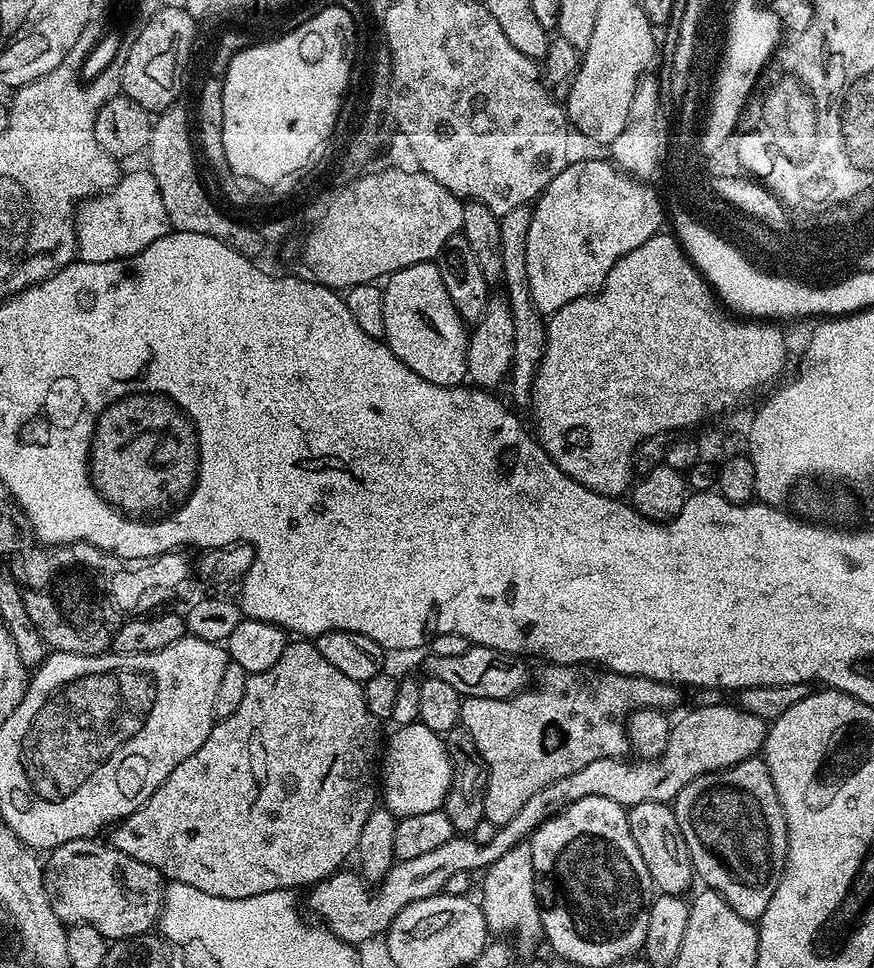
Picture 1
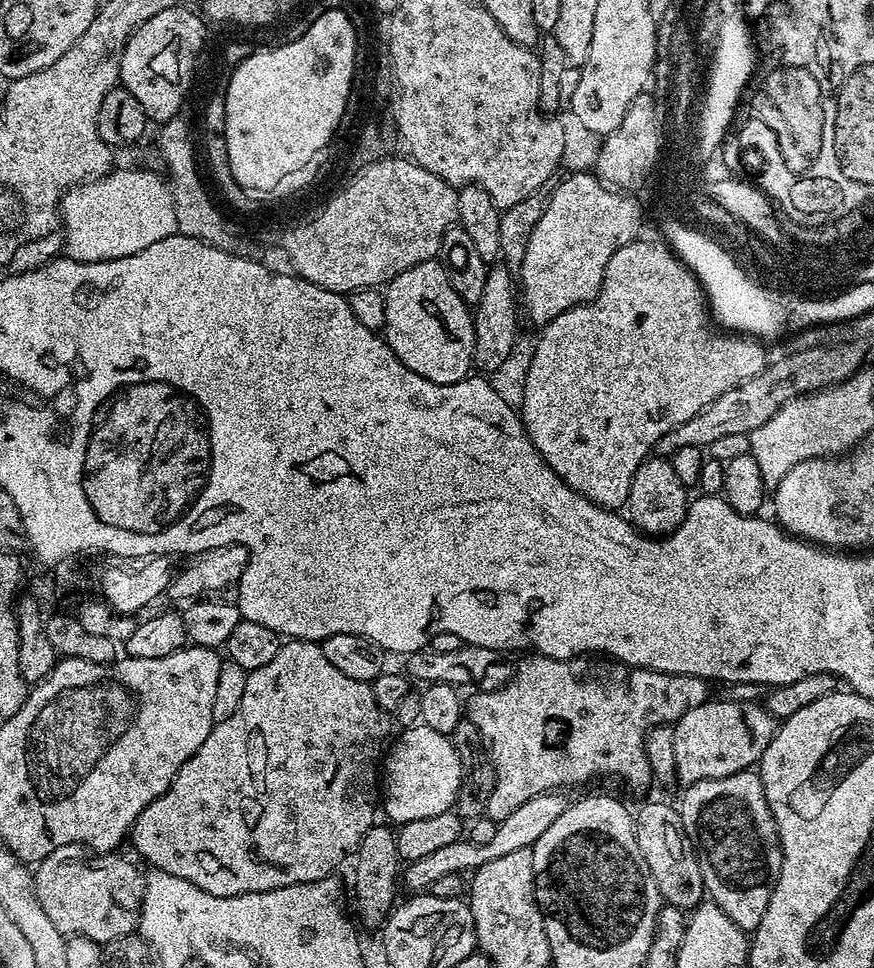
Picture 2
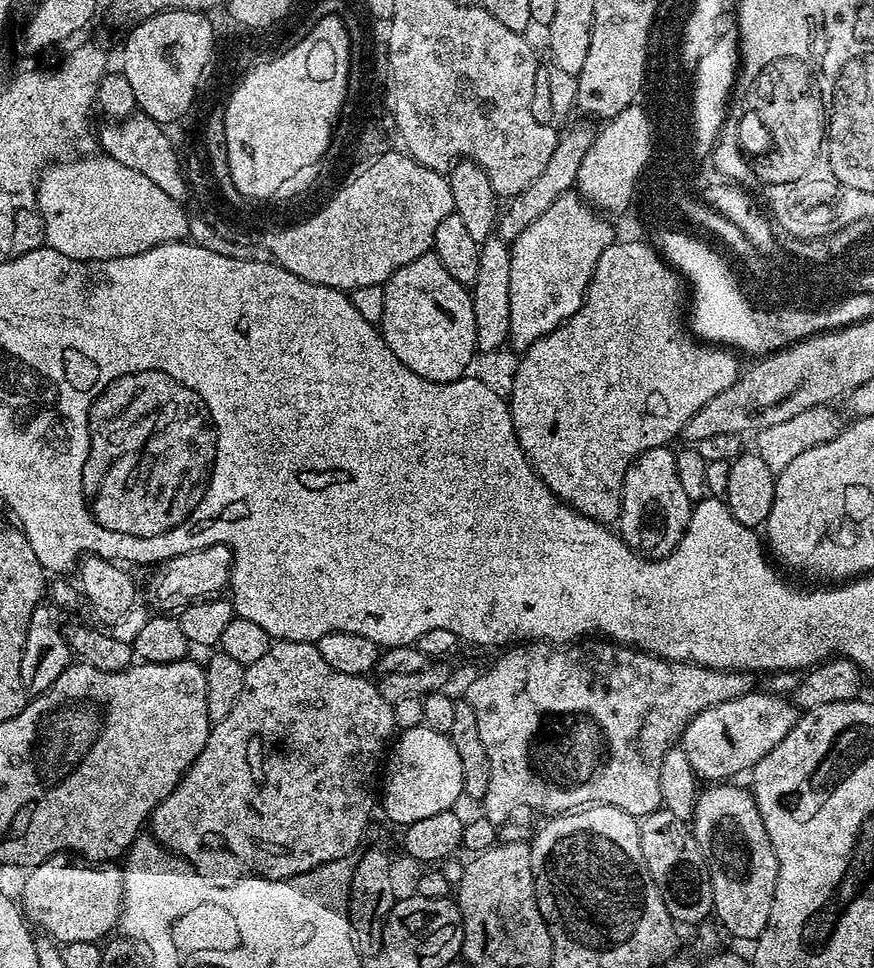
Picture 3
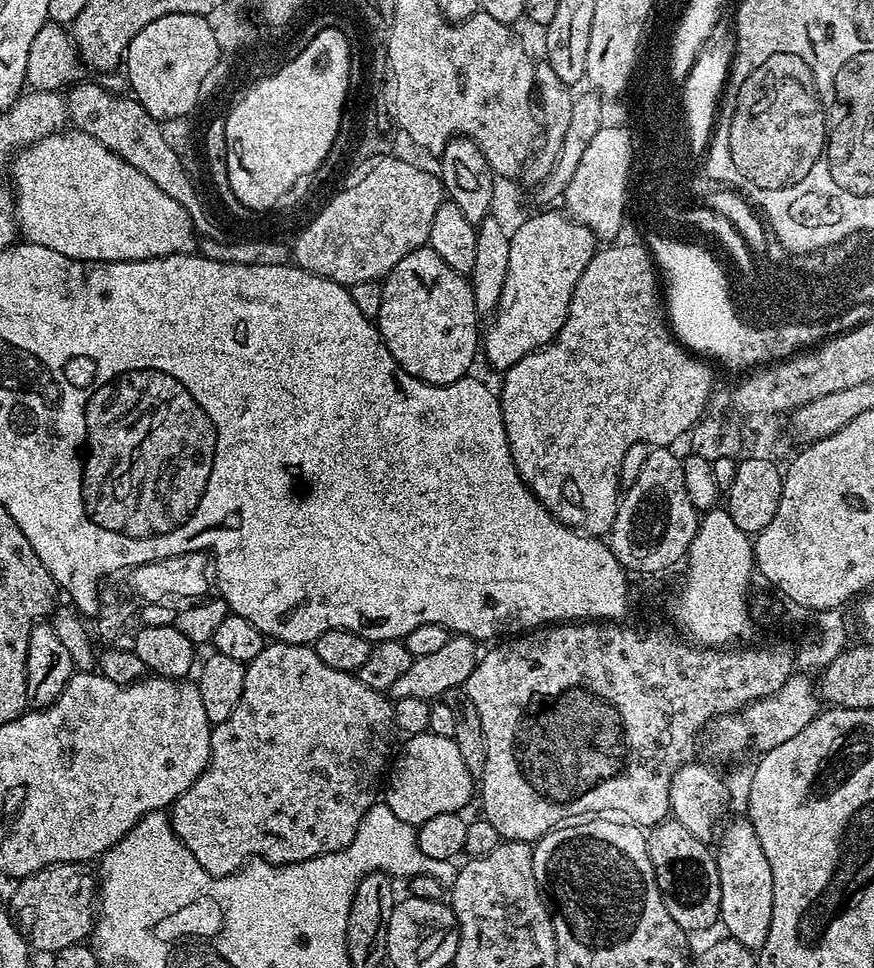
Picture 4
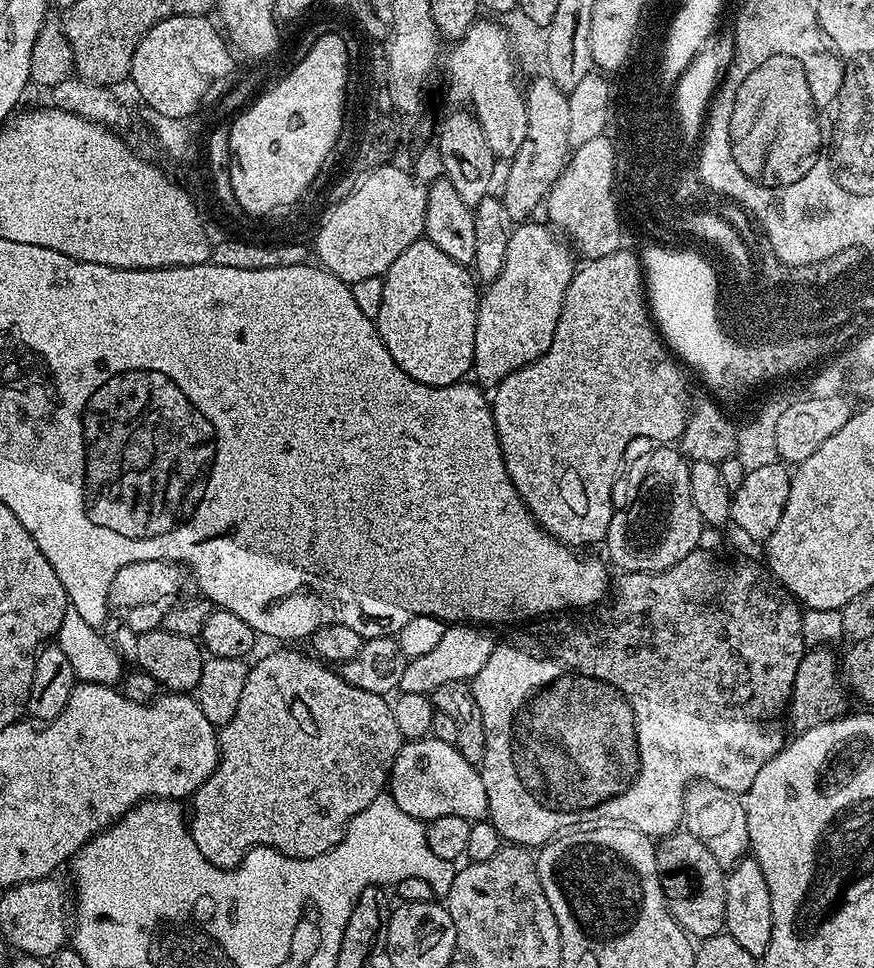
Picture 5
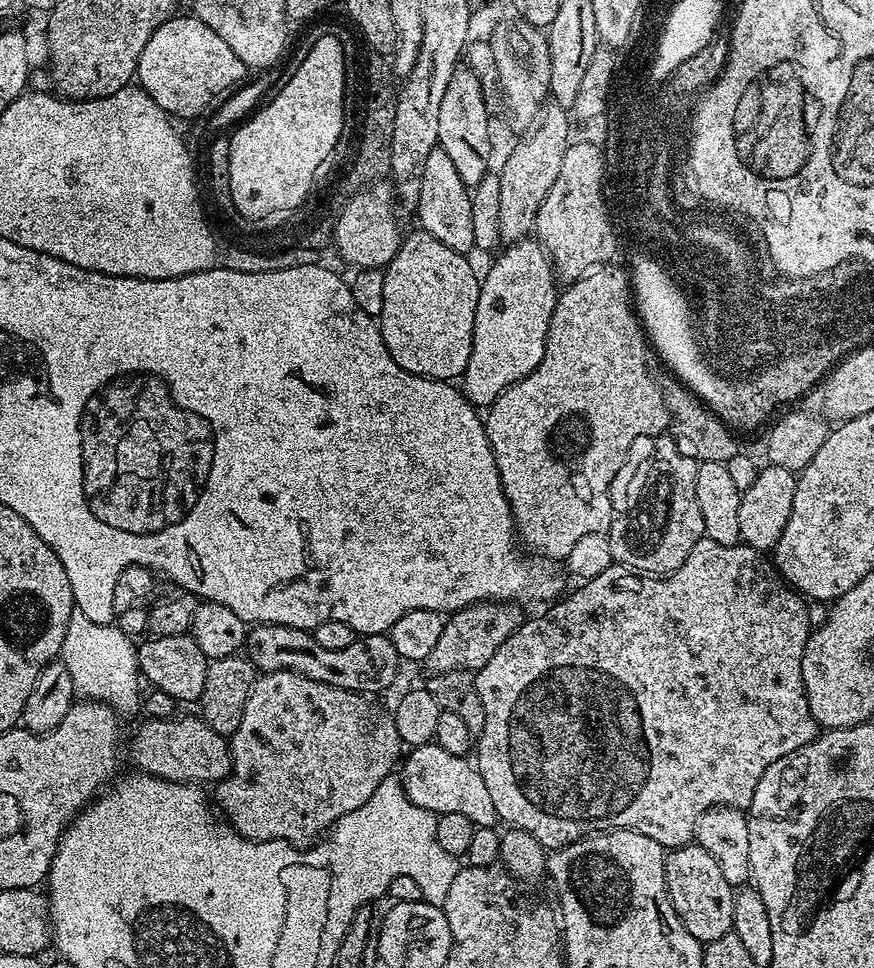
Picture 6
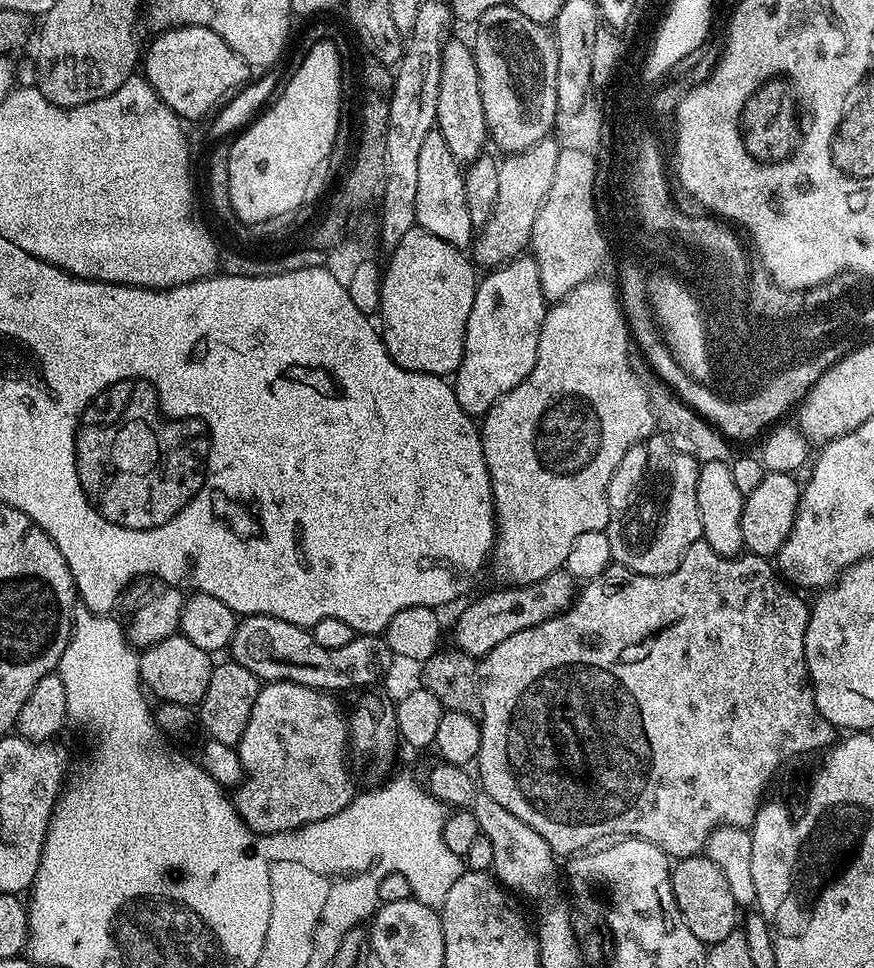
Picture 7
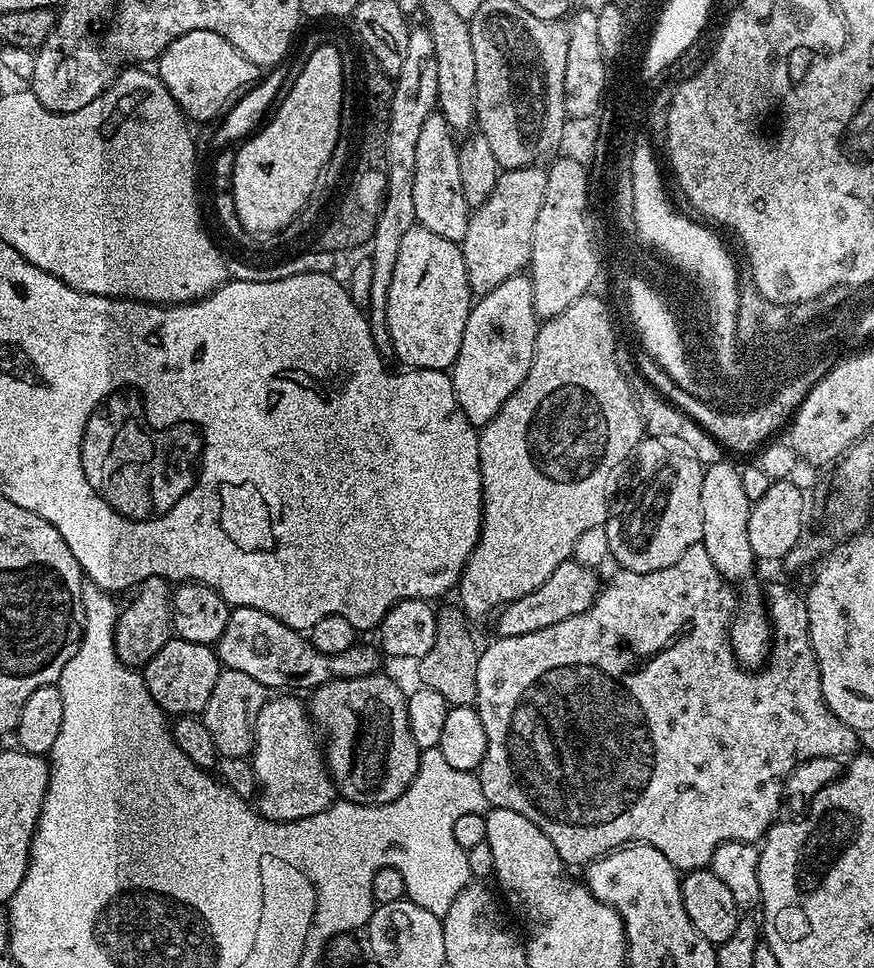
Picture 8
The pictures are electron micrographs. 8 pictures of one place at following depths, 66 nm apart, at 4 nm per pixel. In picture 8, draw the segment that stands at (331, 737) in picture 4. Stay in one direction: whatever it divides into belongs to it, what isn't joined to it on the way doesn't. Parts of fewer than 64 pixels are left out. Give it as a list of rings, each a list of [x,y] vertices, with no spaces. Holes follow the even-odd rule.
[[[276,694],[264,703],[262,710],[258,714],[256,719],[256,733],[254,734],[254,742],[252,743],[252,751],[250,753],[250,763],[252,765],[252,774],[255,783],[258,785],[258,796],[260,792],[260,804],[258,803],[258,811],[261,816],[264,816],[268,820],[274,820],[277,822],[283,822],[285,820],[301,820],[302,818],[310,818],[314,814],[318,814],[322,810],[326,810],[337,799],[338,793],[336,791],[335,784],[332,783],[332,775],[328,772],[328,766],[326,763],[326,752],[320,744],[316,741],[318,737],[317,729],[314,727],[312,717],[309,716],[308,710],[303,699],[295,700],[295,695],[292,694]]]

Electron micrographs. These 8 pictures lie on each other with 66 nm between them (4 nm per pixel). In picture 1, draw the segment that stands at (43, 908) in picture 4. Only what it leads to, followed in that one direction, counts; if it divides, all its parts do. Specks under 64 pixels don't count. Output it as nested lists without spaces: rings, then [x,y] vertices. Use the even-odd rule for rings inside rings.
[[[99,839],[75,840],[51,849],[44,864],[46,898],[66,925],[89,924],[110,942],[153,931],[164,907],[166,881],[158,870],[122,854]]]

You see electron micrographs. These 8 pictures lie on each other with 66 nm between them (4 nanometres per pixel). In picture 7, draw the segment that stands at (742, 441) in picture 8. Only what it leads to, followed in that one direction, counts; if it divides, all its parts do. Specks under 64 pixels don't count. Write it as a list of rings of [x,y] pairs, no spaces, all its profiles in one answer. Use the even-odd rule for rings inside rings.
[[[645,327],[642,333],[644,333],[644,341],[641,342],[639,351],[642,353],[647,367],[655,372],[657,378],[662,382],[666,382],[666,386],[670,386],[670,390],[674,390],[678,394],[678,398],[682,398],[682,402],[686,402],[686,406],[690,406],[698,415],[706,418],[708,424],[713,424],[729,442],[752,440],[759,432],[767,433],[773,425],[783,421],[785,419],[783,416],[792,407],[793,411],[807,396],[808,391],[814,386],[814,382],[818,382],[816,372],[820,372],[820,364],[804,364],[804,368],[792,368],[792,372],[784,372],[784,376],[772,380],[771,384],[768,384],[763,392],[760,392],[760,395],[755,396],[755,399],[744,400],[739,405],[724,403],[722,400],[708,395],[700,388],[700,385],[692,384],[691,380],[687,380],[682,366],[672,356],[671,350],[658,335],[655,327]]]

